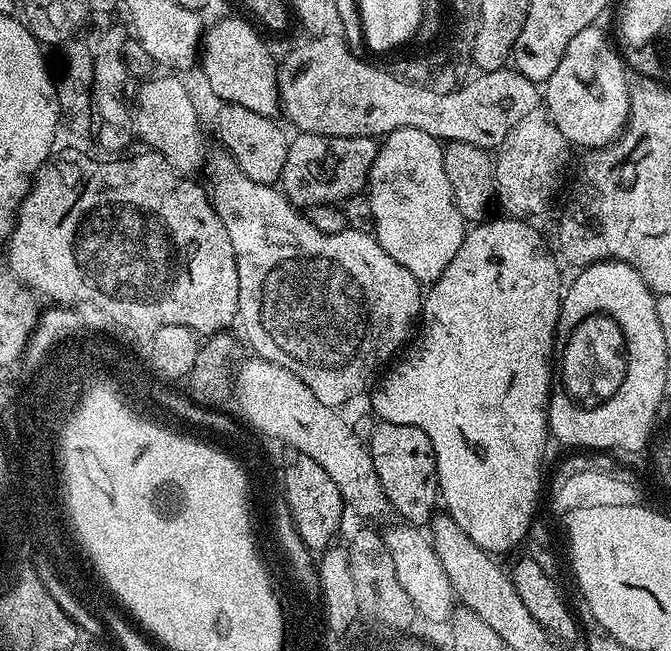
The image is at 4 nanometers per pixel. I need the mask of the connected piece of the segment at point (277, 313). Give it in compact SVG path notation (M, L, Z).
M223 150L217 152L213 160L211 157L207 161L206 172L212 175L212 188L210 187L212 209L220 215L222 226L226 226L226 234L230 234L230 246L234 246L234 258L238 266L238 310L240 311L238 324L239 327L244 327L245 337L243 336L243 339L246 344L246 339L248 339L249 346L256 351L253 353L259 359L269 360L282 366L287 372L297 376L310 390L310 394L318 398L318 402L339 409L340 404L354 399L368 383L371 385L372 375L388 359L391 361L409 343L414 332L414 325L422 316L422 285L414 278L414 274L410 274L410 270L406 270L406 266L398 266L398 262L394 262L394 258L390 258L390 254L382 250L382 246L376 241L372 232L359 232L349 227L344 228L338 234L322 234L322 230L314 230L314 226L310 226L307 215L302 214L301 209L289 204L288 197L279 187L246 178L242 170L238 170L232 156Z

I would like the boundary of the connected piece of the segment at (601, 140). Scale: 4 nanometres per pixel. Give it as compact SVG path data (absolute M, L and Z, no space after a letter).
M593 26L586 30L578 30L574 38L570 38L570 46L566 46L566 54L562 54L562 62L554 69L554 74L542 88L542 104L548 116L566 134L572 146L580 150L604 148L612 144L624 133L628 124L628 111L630 110L630 79L626 73L626 64L621 53L614 47L613 41L608 41L606 33L600 26Z

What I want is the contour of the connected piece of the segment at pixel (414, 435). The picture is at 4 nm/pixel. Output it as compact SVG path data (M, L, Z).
M383 422L377 423L376 428L373 430L372 439L368 441L368 453L372 455L374 462L374 474L378 474L378 482L382 482L382 490L387 496L387 500L391 503L392 509L396 514L400 514L400 518L409 523L413 527L425 527L431 523L432 517L435 515L435 504L438 504L439 499L439 485L436 482L436 459L434 458L434 450L430 438L426 438L426 434L422 434L422 430L418 426L406 426L405 424L386 424Z

